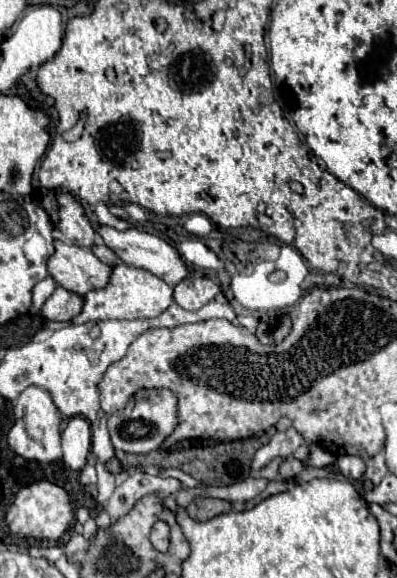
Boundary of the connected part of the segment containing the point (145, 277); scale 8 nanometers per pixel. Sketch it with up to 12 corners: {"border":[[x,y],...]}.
{"border":[[111,265],[73,323],[149,319],[173,287],[145,269]]}

